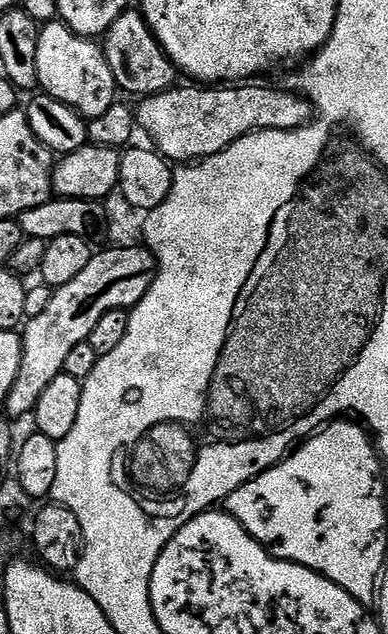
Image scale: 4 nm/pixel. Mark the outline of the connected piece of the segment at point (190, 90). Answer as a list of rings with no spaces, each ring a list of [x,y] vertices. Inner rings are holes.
[[[176,84],[160,94],[151,94],[142,99],[135,110],[135,121],[149,134],[154,149],[175,164],[190,164],[214,154],[221,153],[246,134],[256,134],[259,130],[296,130],[307,125],[313,117],[312,107],[306,98],[290,88],[274,90],[271,86],[251,86],[255,84]]]

